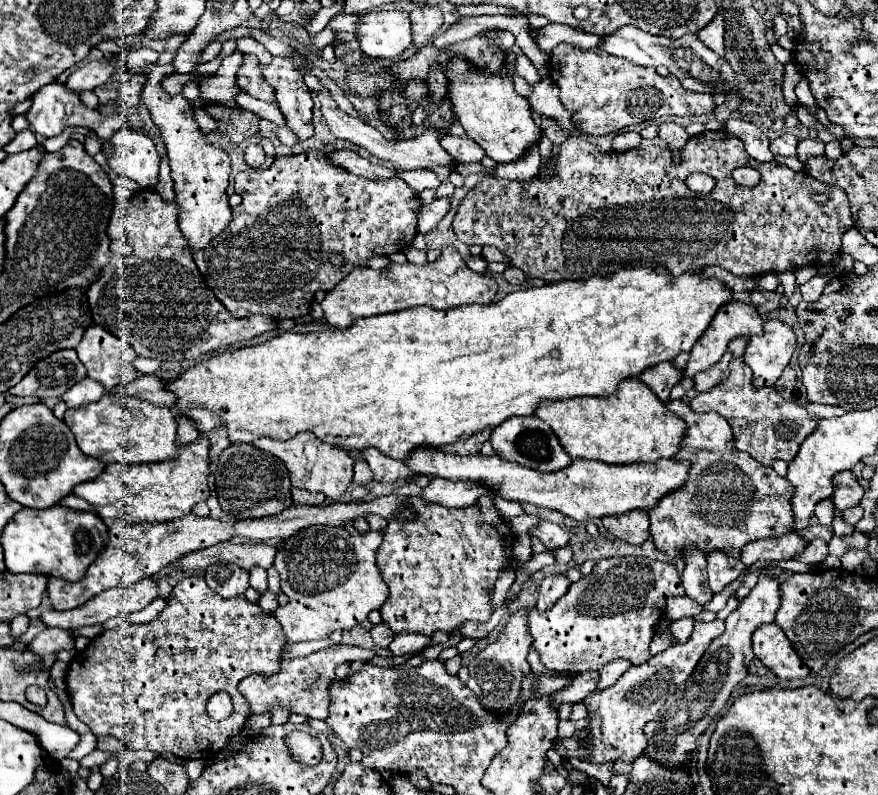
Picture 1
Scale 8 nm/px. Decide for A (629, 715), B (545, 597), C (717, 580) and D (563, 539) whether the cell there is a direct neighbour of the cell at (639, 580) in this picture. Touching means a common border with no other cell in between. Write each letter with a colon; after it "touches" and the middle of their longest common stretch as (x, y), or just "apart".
A: touches (642, 663)
B: touches (556, 601)
C: apart
D: apart

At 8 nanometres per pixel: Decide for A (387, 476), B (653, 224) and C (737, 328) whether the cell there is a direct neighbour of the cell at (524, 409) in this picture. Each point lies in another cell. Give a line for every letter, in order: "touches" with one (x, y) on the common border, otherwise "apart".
A: touches (382, 453)
B: touches (624, 269)
C: touches (709, 324)

